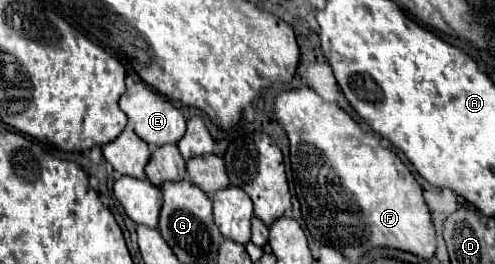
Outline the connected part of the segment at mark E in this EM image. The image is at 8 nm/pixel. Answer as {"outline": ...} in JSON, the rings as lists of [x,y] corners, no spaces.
{"outline":[[[129,82],[127,92],[119,100],[119,108],[127,114],[135,134],[145,140],[151,148],[161,146],[161,144],[175,144],[183,138],[185,134],[185,118],[183,114],[159,92],[151,90],[149,86],[141,82]]]}

